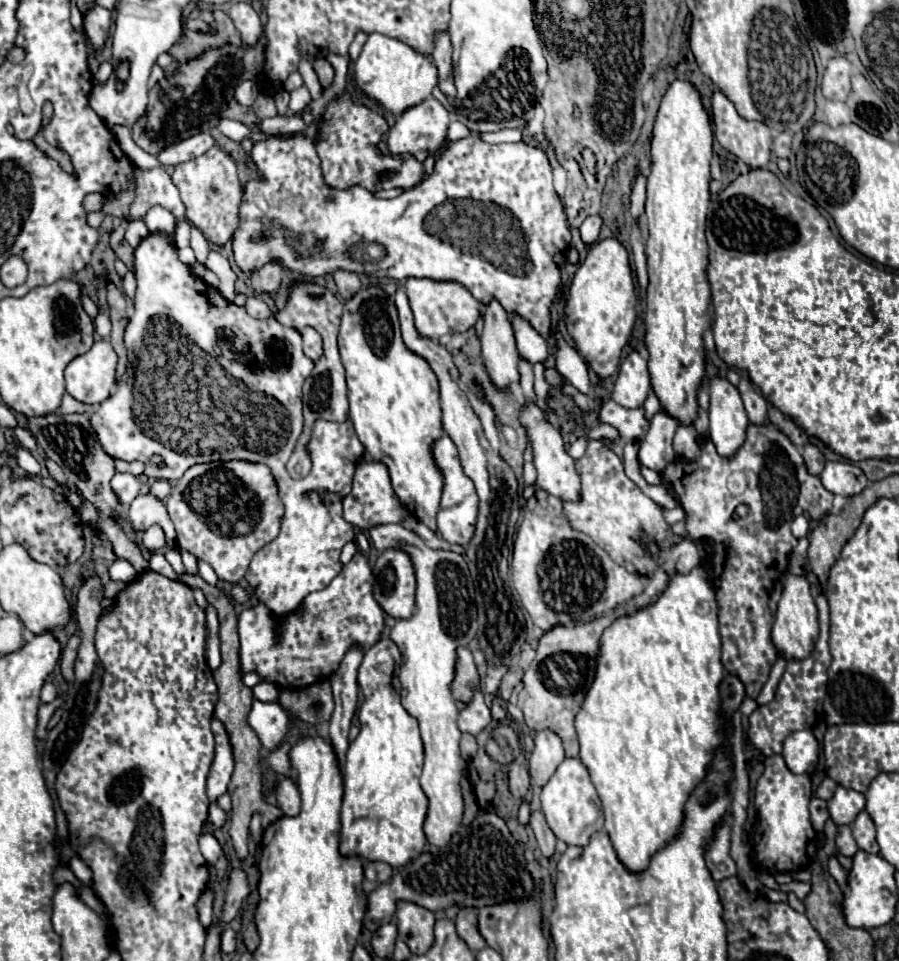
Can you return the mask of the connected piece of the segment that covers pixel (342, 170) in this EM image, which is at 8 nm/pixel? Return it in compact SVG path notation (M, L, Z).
M350 94L340 96L326 108L324 122L320 124L318 136L318 156L322 160L322 174L332 188L350 188L352 184L360 184L370 192L402 188L412 190L422 180L422 164L414 158L396 158L384 156L378 150L378 142L382 134L388 132L388 124L384 116L372 112L362 104L354 104Z

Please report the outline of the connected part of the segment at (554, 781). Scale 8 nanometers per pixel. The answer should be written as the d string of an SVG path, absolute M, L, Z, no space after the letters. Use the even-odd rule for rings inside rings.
M566 758L558 766L556 774L542 788L540 802L542 802L542 814L548 826L552 828L556 838L564 840L568 846L586 846L590 842L590 836L604 828L604 818L598 806L596 788L590 780L586 766L578 758Z

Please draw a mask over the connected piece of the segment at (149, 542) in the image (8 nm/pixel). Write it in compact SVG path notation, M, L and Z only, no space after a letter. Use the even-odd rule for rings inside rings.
M150 526L144 530L144 538L142 538L142 546L150 552L154 550L160 550L166 546L166 538L164 538L164 532L160 526Z

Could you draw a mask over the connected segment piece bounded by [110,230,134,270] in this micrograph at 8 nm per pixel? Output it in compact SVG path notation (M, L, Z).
M114 230L110 234L110 246L114 250L114 254L126 264L128 270L132 270L132 262L134 262L134 248L124 240L124 230Z

